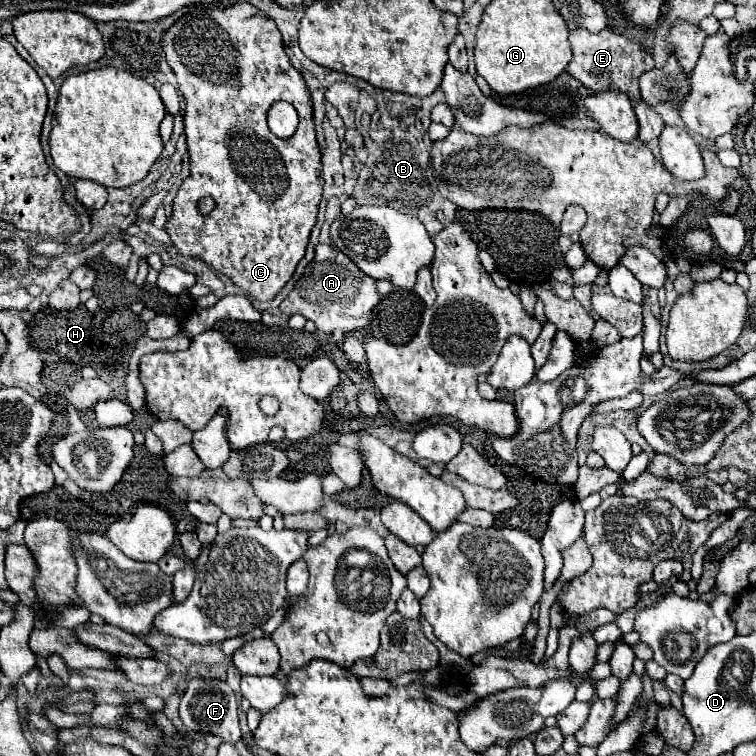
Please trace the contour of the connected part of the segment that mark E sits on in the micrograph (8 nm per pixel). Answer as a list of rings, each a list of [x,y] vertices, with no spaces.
[[[573,28],[569,32],[569,42],[573,50],[573,58],[567,66],[567,72],[577,78],[585,88],[593,92],[607,92],[607,90],[621,90],[629,96],[633,104],[641,100],[639,96],[639,76],[655,66],[653,56],[643,50],[639,44],[627,40],[625,36],[619,36],[611,32],[609,28],[593,34],[585,28]]]

